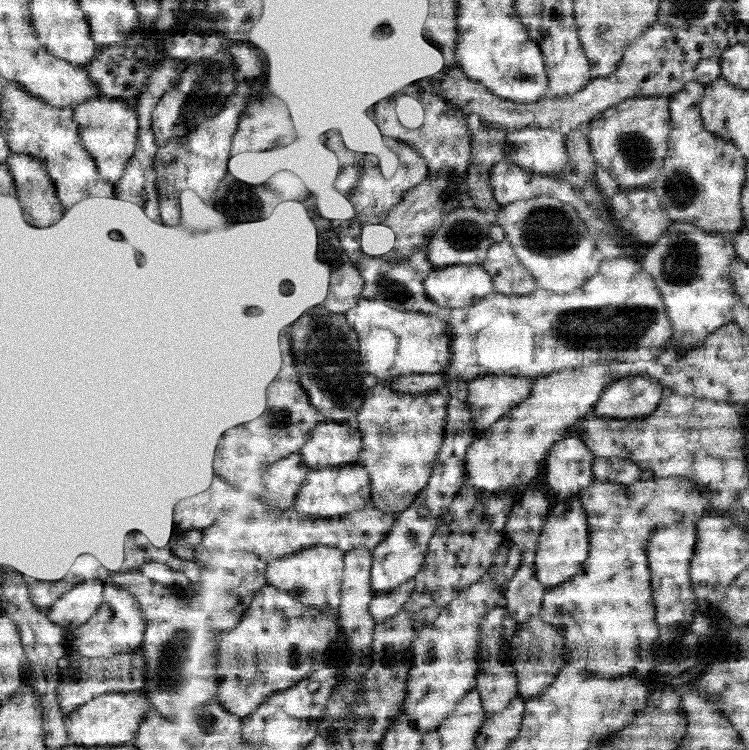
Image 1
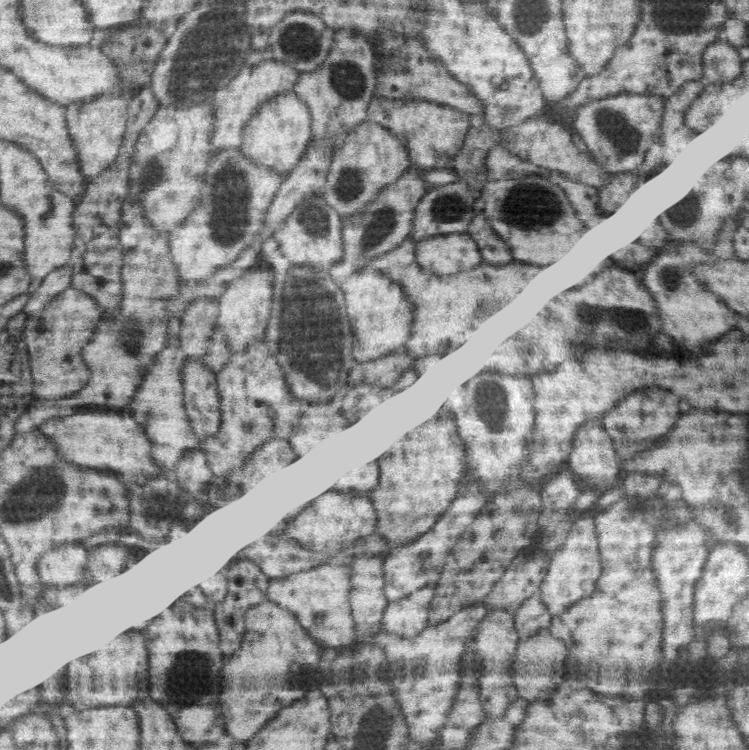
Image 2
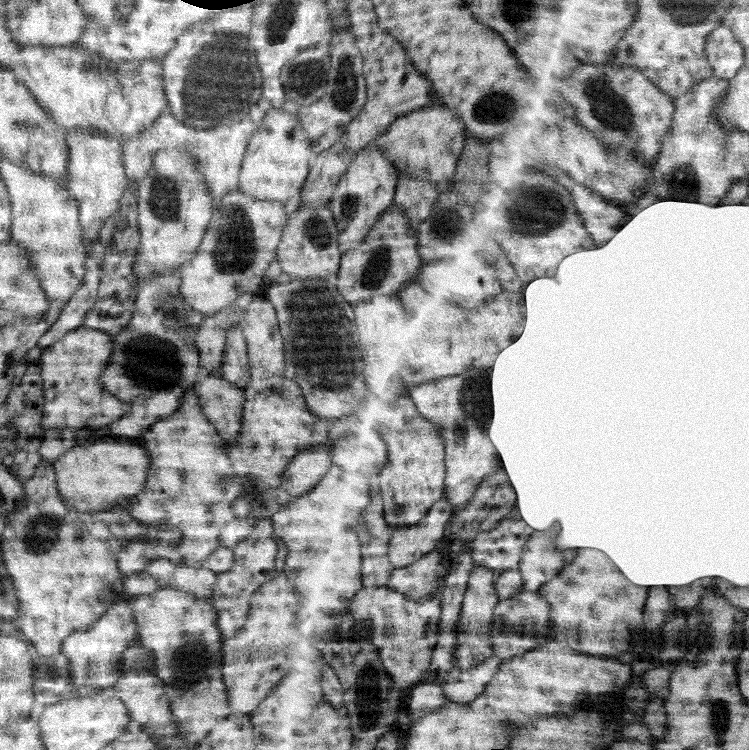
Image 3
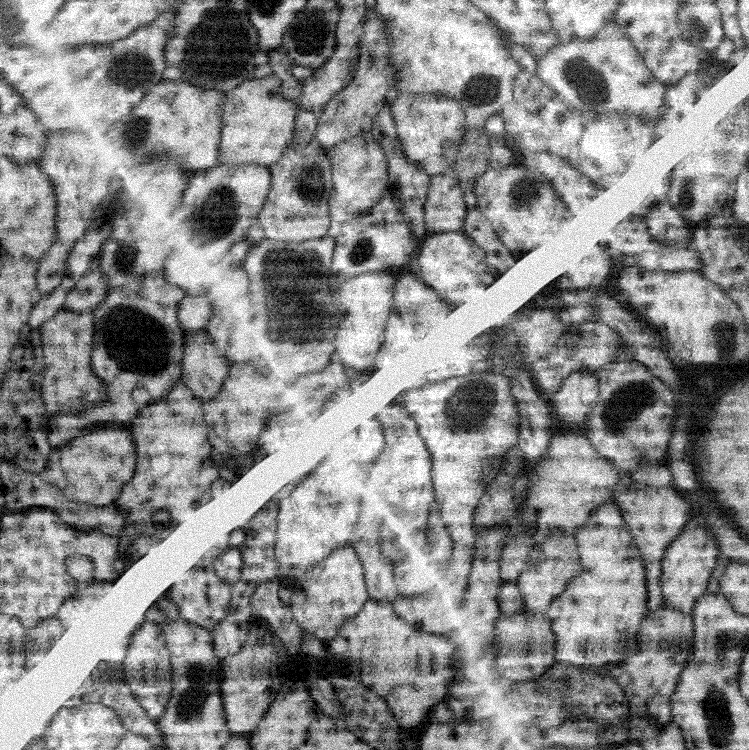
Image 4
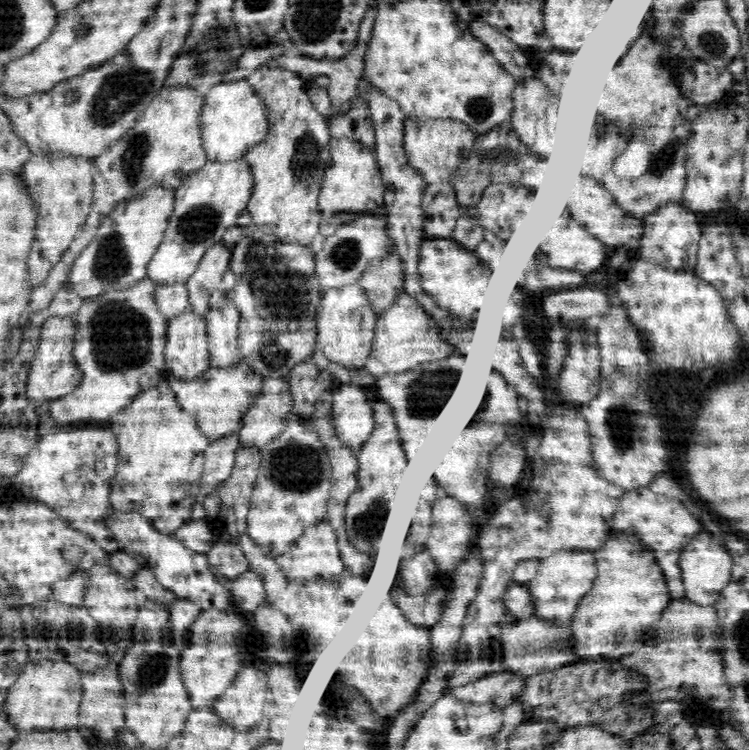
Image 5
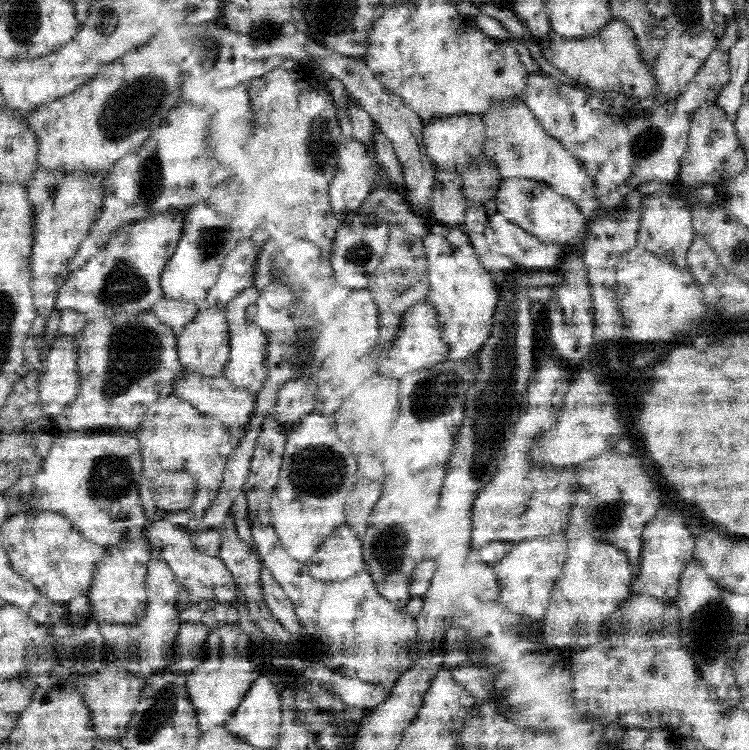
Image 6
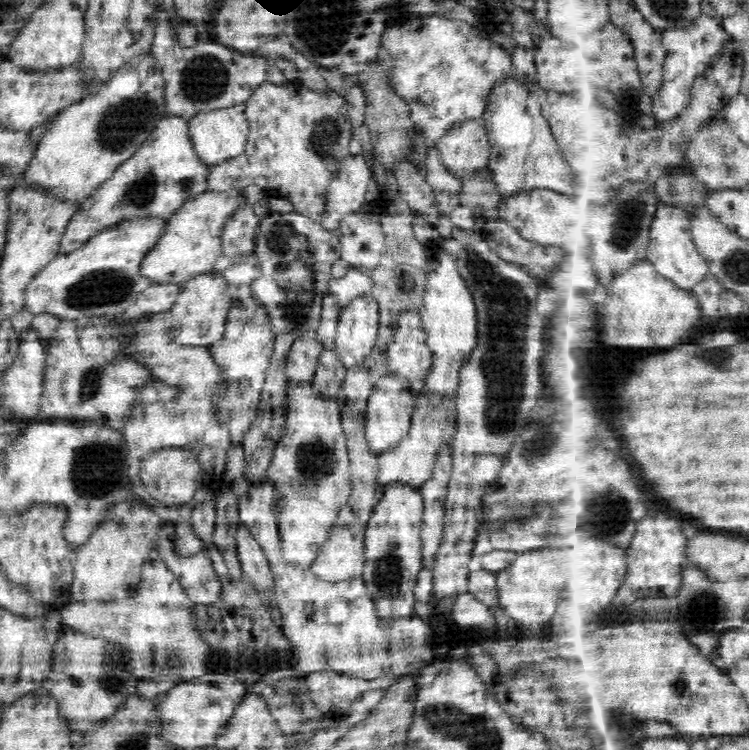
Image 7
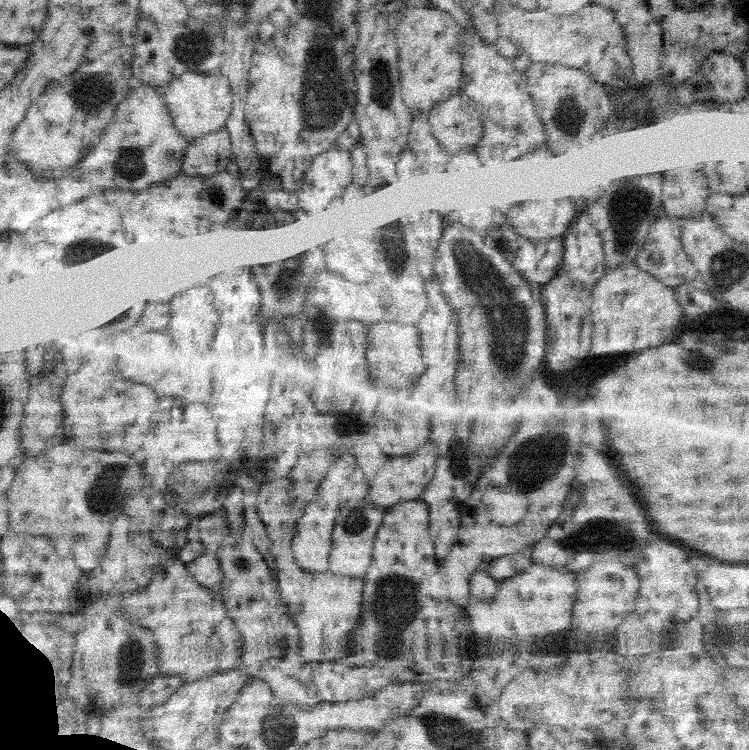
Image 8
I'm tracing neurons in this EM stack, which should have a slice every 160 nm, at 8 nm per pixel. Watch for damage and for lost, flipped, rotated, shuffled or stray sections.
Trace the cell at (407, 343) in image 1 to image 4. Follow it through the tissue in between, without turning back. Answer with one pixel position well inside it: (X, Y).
(364, 304)

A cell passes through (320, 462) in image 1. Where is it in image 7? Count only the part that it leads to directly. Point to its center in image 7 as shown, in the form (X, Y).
(389, 412)

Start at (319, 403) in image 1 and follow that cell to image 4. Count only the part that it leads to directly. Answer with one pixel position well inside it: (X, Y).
(297, 300)

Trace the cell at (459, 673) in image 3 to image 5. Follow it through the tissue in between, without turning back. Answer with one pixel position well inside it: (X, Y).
(500, 689)

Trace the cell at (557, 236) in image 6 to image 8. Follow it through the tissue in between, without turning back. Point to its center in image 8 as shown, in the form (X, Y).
(544, 214)

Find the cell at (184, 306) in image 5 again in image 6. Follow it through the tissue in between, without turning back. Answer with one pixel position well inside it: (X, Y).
(173, 313)

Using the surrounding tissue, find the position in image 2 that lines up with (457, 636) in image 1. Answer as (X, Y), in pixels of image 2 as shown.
(462, 653)

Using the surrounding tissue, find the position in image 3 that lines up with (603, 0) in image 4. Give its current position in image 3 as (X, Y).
(615, 11)

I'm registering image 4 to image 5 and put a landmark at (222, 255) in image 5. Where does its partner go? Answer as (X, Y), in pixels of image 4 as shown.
(228, 253)

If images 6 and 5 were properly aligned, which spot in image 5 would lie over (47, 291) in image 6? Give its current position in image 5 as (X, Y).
(34, 278)

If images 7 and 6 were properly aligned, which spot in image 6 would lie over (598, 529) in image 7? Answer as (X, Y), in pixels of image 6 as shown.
(597, 529)

